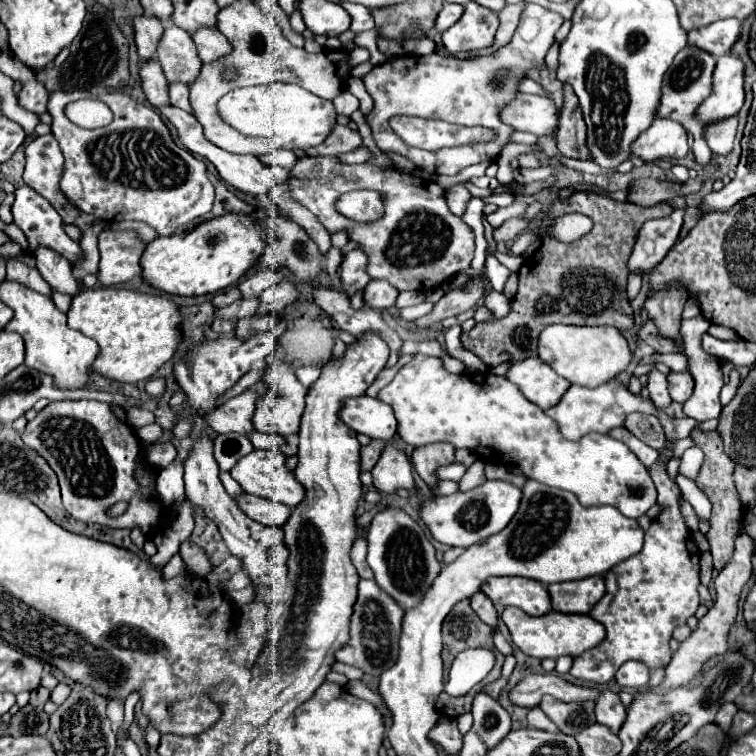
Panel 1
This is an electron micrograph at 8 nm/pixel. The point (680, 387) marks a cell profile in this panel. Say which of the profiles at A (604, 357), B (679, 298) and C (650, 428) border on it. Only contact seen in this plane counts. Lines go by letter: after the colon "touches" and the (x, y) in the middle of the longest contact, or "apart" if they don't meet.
A: apart
B: apart
C: apart

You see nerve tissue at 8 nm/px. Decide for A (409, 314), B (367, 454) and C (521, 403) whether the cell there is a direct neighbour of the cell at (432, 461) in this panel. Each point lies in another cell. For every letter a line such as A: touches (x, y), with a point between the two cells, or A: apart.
A: apart
B: apart
C: touches (435, 441)

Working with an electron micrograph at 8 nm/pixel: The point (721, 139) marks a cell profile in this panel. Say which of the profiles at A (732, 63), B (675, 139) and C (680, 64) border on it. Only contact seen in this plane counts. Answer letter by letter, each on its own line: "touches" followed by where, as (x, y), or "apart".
A: touches (720, 120)
B: apart
C: touches (707, 143)

